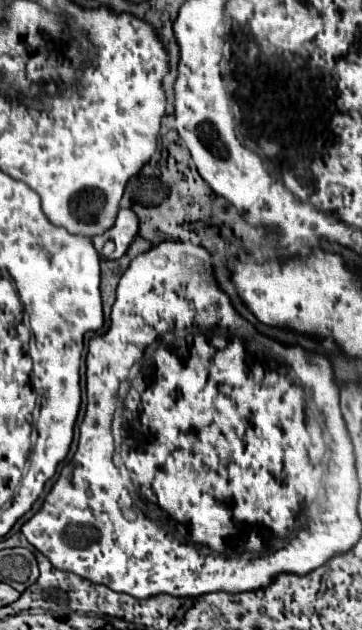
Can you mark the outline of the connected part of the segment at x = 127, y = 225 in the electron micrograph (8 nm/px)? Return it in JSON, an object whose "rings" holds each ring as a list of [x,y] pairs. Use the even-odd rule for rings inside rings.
{"rings":[[[121,209],[115,225],[107,233],[103,233],[101,237],[95,237],[93,245],[101,257],[119,259],[125,255],[125,251],[129,249],[129,245],[137,237],[137,229],[139,229],[137,215],[129,209]]]}

